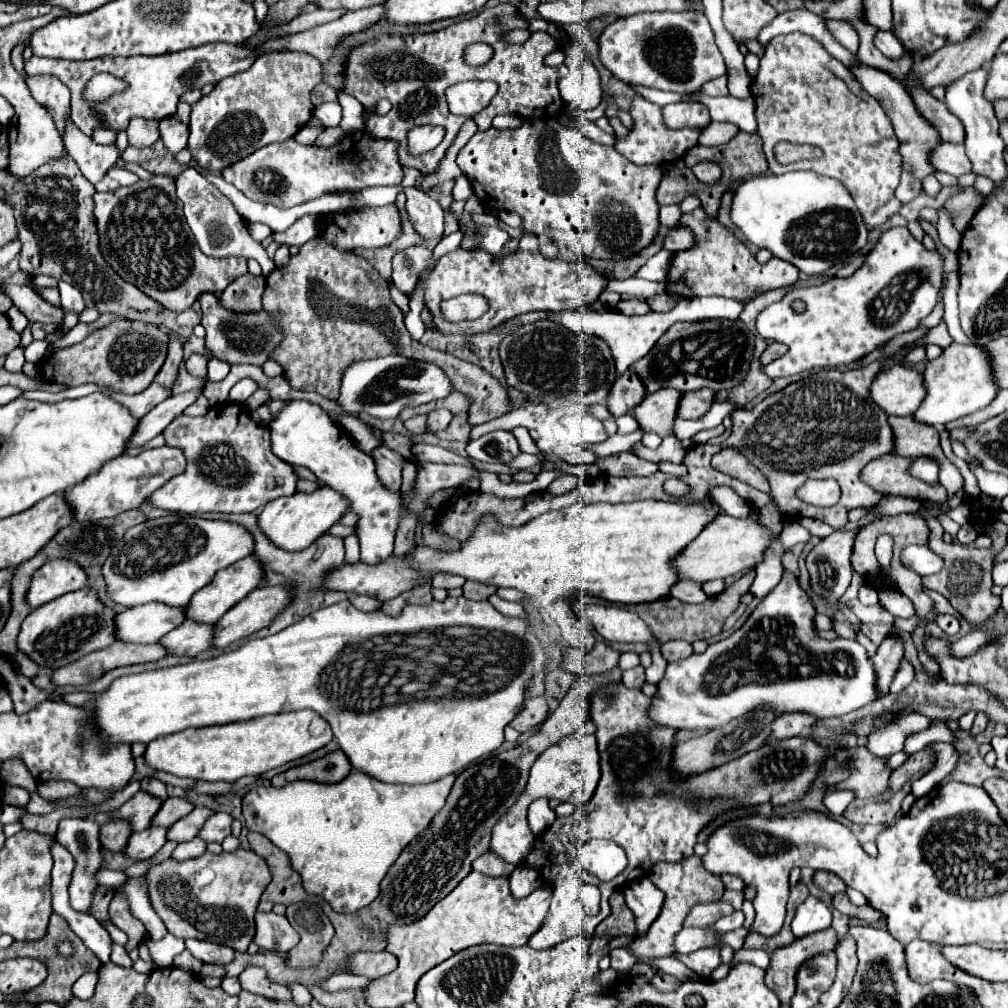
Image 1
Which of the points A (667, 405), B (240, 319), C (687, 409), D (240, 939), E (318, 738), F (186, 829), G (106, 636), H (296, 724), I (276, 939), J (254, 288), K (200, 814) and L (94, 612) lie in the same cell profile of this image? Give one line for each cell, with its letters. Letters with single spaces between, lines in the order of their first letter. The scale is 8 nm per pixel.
A
B
C
D
E H
F K
G L
I
J

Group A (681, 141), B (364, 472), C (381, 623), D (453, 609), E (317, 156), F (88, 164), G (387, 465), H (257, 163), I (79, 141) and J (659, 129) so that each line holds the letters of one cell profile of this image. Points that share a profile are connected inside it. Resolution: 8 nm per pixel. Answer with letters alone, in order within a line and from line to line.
A J
B
C D
E H
F I
G

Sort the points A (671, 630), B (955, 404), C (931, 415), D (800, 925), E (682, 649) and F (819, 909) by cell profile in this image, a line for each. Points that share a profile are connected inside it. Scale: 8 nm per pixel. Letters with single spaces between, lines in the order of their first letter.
A
B C
D F
E

